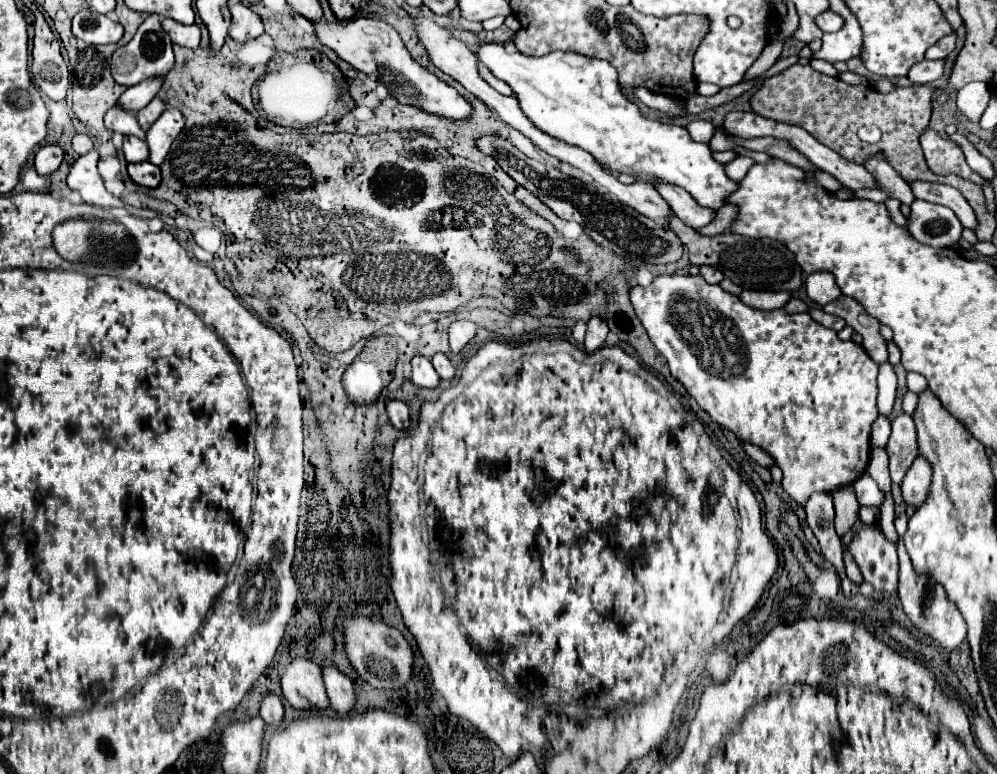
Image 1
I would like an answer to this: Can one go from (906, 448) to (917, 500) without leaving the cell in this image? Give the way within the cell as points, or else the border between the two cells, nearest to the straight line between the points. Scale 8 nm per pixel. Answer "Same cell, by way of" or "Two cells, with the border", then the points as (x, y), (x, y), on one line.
Two cells, with the border (901, 485), (910, 465), (912, 465), (919, 454)

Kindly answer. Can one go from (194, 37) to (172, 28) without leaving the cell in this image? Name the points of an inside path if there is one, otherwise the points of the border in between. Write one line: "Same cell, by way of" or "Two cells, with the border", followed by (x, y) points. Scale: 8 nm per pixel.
Same cell, by way of (183, 32)

